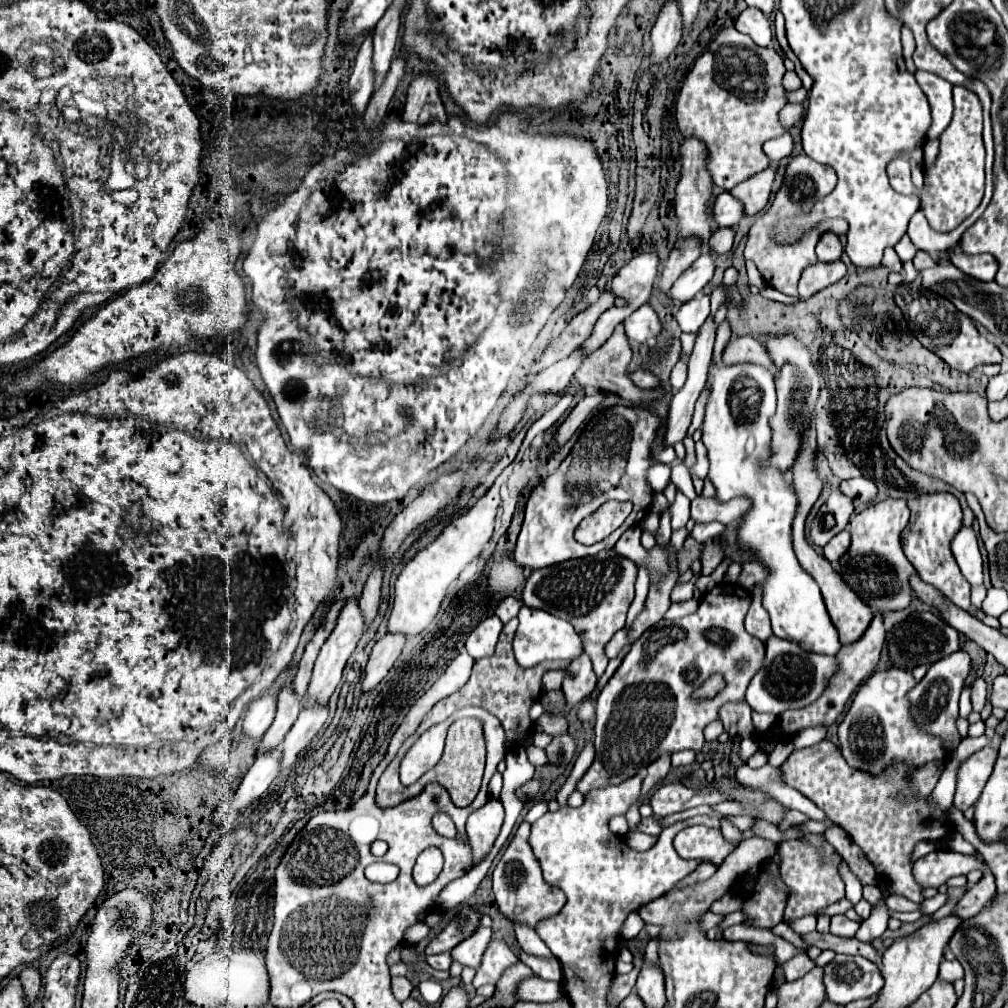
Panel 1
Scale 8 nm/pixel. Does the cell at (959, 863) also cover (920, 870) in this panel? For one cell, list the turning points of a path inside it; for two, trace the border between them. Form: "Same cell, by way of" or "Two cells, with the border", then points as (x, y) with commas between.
Same cell, by way of (935, 866)

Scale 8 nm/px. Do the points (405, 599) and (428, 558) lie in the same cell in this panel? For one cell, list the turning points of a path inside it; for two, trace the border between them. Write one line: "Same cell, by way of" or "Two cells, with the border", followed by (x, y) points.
Same cell, by way of (415, 579)

